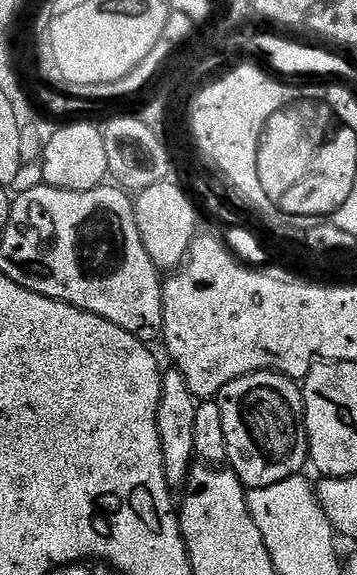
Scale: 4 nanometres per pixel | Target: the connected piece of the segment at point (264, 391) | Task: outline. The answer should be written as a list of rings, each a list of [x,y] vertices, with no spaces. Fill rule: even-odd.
[[[269,372],[237,378],[223,388],[218,407],[224,420],[226,462],[247,491],[253,492],[260,488],[268,488],[272,484],[280,484],[280,480],[288,480],[305,471],[302,469],[308,466],[306,420],[302,408],[302,391],[295,379]]]

